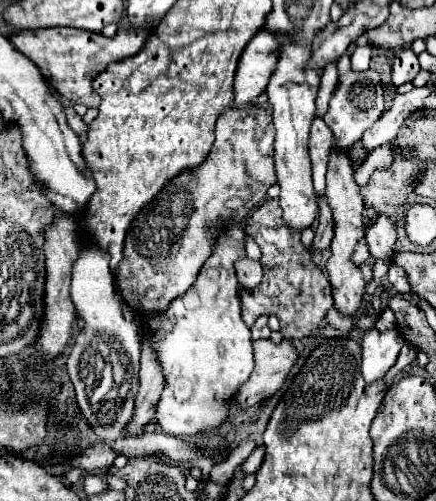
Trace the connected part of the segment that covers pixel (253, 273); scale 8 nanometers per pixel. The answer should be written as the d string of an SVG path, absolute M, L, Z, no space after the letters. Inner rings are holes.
M248 257L240 259L236 263L236 275L238 275L238 281L244 289L252 291L256 289L260 283L262 283L262 277L264 277L264 271L262 271L262 265L258 261L252 261Z

